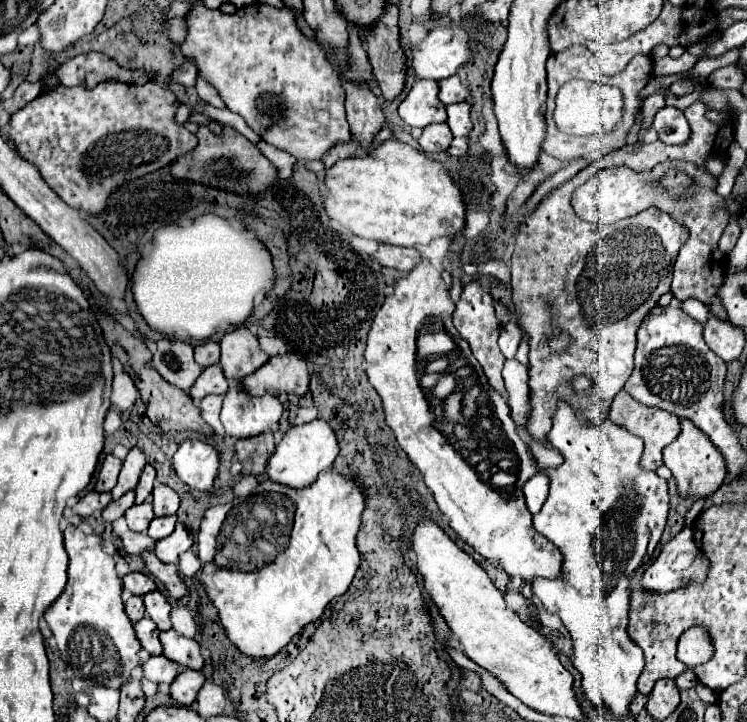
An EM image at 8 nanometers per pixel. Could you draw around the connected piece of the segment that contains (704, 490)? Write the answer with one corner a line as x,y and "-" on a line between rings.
681,418
681,432
679,436
665,446
663,450
663,464
673,472
673,478
677,482
681,496
693,496
693,498
707,498
711,496
725,480
727,468
725,458
721,458
721,452
717,452
717,446
709,442
709,436
701,434
693,422

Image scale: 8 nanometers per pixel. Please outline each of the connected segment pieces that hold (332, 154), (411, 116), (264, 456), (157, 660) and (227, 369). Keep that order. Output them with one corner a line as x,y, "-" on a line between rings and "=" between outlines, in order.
351,140
351,142
337,142
323,158
323,166
326,169
331,168
337,160
347,159
349,156
353,156
357,152
357,144
=
417,80
405,100
399,104
399,116
413,128
425,128
433,122
445,122
445,106
437,98
435,80
=
259,434
251,438
243,438
235,442
235,454
241,462
241,474
245,476
259,476
265,472
265,464
273,454
273,434
=
151,656
147,662
141,664
141,670
147,680
171,684
179,672
179,664
169,662
165,656
=
239,326
221,340
221,368
227,380
243,380
261,368
269,356
261,350
249,328

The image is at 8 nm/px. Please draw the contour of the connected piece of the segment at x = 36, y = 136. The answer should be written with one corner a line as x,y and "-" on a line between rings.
107,80
97,84
93,90
83,86
59,86
11,116
9,138
15,142
17,152
39,168
43,180
57,190
57,194
69,202
69,206
75,206
87,214
101,214
107,208
109,196
119,186
169,166
197,146
197,136
173,122
175,108
173,92
149,82
137,86

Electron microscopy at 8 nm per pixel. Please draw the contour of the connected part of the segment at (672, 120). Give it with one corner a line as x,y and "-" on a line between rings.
665,106
655,114
653,128
659,134
659,140
665,144
685,144
689,140
689,122
681,110

